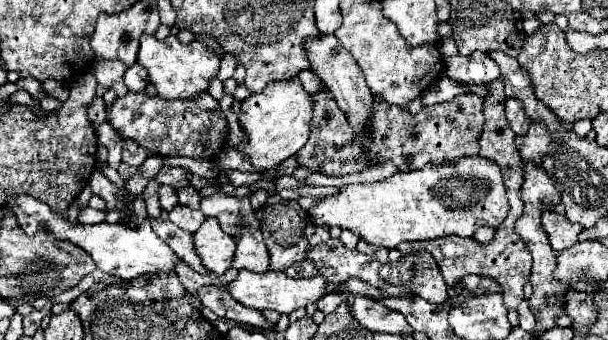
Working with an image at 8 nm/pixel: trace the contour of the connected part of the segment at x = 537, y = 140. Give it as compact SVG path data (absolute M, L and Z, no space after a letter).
M533 123L527 135L515 139L523 163L541 163L543 157L549 153L549 143L551 143L551 135L547 133L543 123Z

